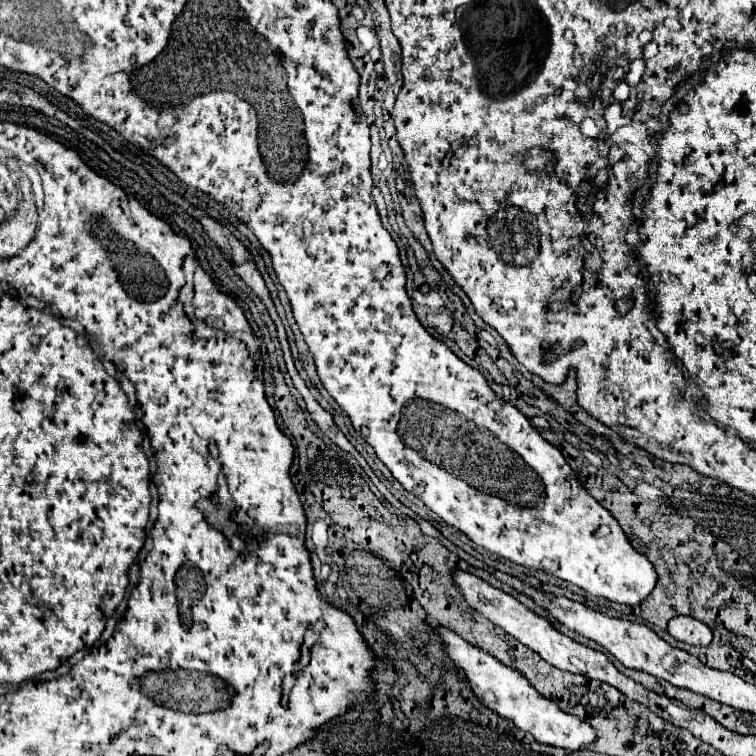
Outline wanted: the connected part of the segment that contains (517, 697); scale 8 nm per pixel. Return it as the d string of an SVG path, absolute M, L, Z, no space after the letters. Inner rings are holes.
M440 626L440 628L434 628L434 630L440 634L450 660L466 672L470 688L478 696L478 700L484 706L488 706L490 710L498 712L502 718L512 720L516 724L516 728L530 732L542 744L550 744L550 746L572 750L572 752L584 750L584 748L588 748L588 744L592 744L596 740L596 732L590 724L582 722L576 716L566 714L564 710L558 708L558 704L554 700L538 694L538 690L526 680L524 674L502 664L494 656L490 656L488 652L466 642L464 638L460 638L456 632L452 632L448 628Z

